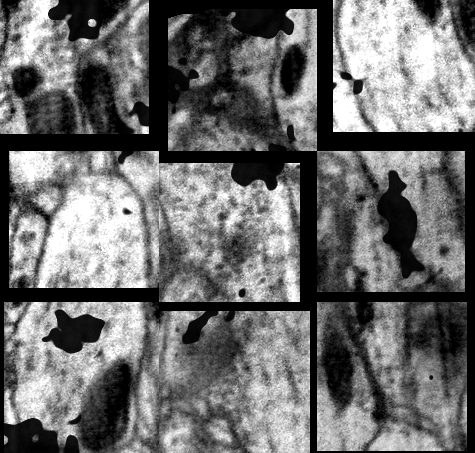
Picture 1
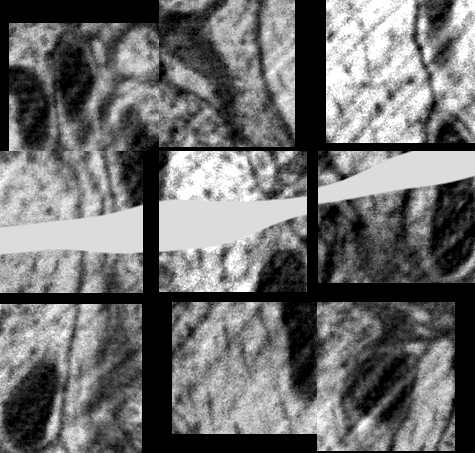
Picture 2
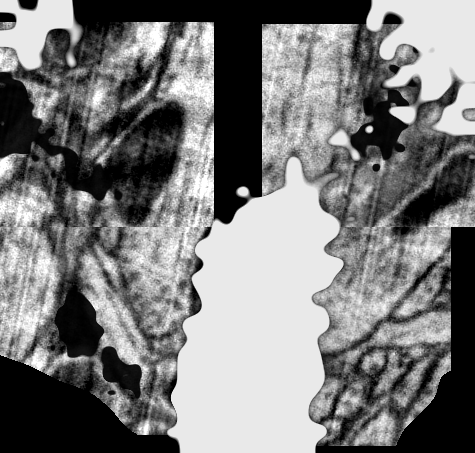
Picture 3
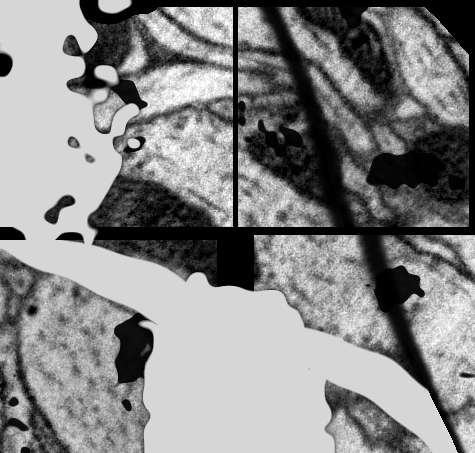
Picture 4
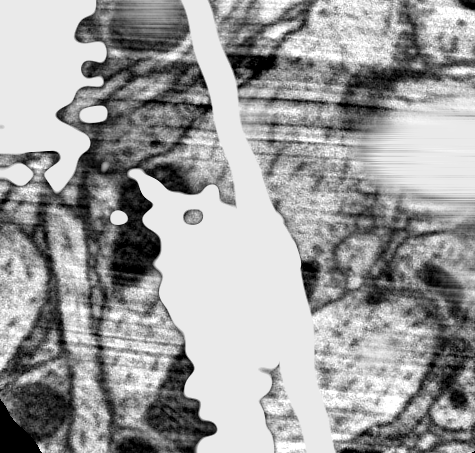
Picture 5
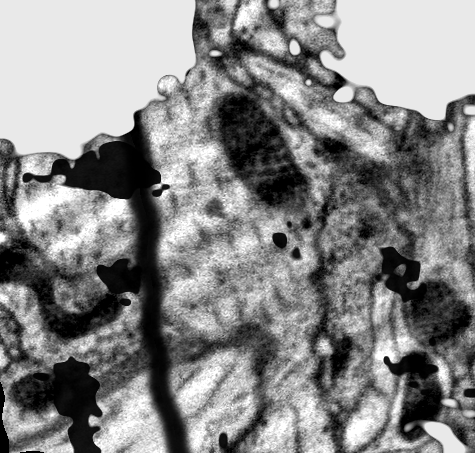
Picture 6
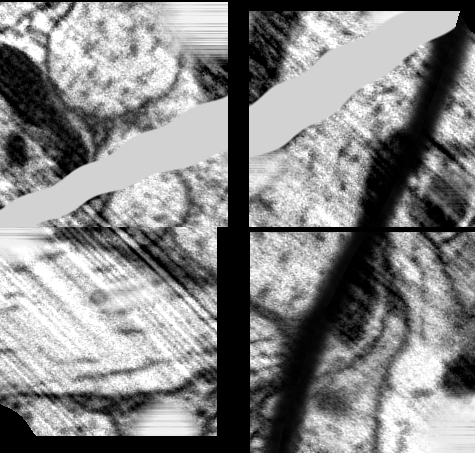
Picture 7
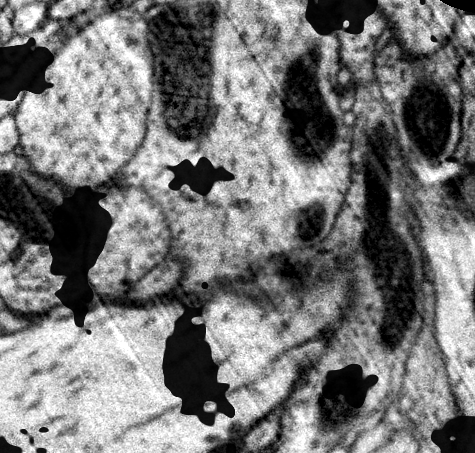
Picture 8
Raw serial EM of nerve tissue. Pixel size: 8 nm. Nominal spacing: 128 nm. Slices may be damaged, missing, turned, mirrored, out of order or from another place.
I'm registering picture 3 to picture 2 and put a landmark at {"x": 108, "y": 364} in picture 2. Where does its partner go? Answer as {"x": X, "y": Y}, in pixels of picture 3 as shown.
{"x": 367, "y": 184}

